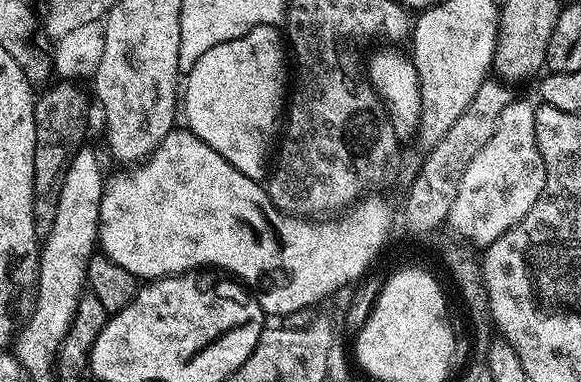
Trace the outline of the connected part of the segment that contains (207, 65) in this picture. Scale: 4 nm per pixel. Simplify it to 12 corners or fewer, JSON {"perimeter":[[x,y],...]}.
{"perimeter":[[254,26],[185,74],[186,129],[266,179],[289,98],[284,35]]}

